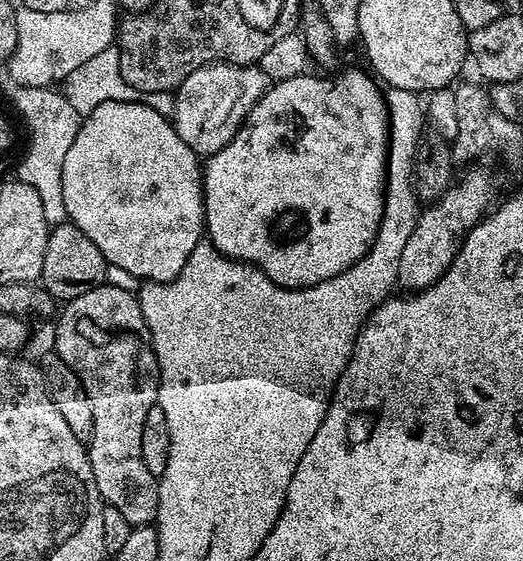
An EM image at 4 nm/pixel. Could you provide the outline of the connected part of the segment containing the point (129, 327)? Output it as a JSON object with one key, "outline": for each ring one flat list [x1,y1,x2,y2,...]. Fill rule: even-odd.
{"outline":[[97,284,92,290,80,294,80,298,65,301,57,313,57,320,53,351,72,366,76,378,80,378,84,386,84,394,88,394,88,402,92,402,93,427,88,451,96,490,103,501,115,507,130,525,153,525,158,514,158,481,148,474,148,466,144,466,144,458,140,454,140,430,144,430,148,410,158,403,158,363,147,339,144,314,138,305,137,295,111,284]]}

